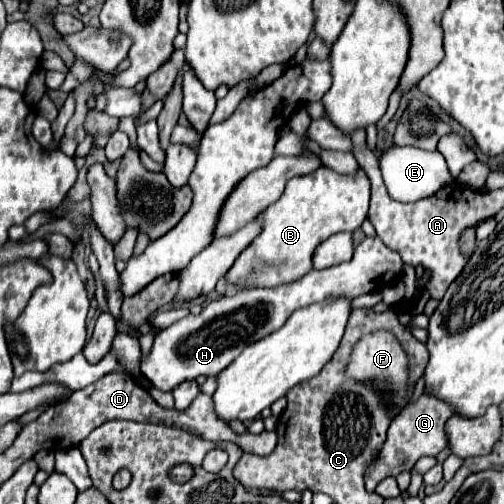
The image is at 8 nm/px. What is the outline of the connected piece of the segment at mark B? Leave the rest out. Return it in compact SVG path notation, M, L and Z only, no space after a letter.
M325 166L309 176L291 178L283 196L259 216L263 218L263 232L255 242L245 248L231 270L227 280L231 286L277 286L289 284L313 270L315 248L337 232L355 232L367 218L369 210L369 178L363 170L341 176Z

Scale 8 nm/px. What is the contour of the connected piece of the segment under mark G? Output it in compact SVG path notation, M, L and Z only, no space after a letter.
M421 396L417 402L407 406L397 418L393 418L389 430L387 430L387 440L383 448L379 448L379 454L375 460L369 464L365 470L365 488L367 492L373 492L375 486L385 480L387 476L397 476L403 472L403 460L407 456L437 456L443 448L447 448L447 438L445 438L445 422L453 416L453 408L449 404L441 404L441 400L433 400L433 396Z

